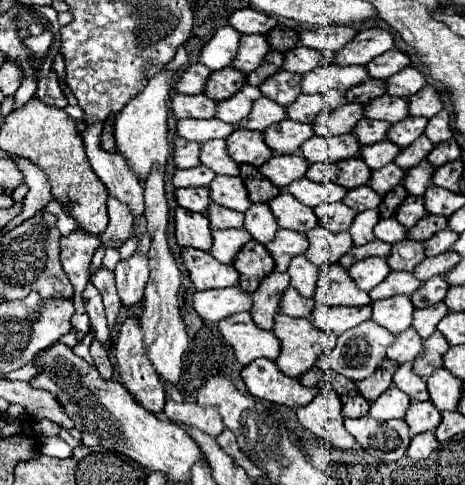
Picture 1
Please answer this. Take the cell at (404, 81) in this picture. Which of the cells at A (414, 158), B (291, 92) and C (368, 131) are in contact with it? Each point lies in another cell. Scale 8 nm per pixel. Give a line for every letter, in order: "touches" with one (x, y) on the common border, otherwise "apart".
A: apart
B: apart
C: apart

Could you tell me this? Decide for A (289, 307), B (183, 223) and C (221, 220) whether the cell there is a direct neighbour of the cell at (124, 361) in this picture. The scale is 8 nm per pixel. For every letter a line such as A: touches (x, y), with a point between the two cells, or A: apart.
A: apart
B: apart
C: apart

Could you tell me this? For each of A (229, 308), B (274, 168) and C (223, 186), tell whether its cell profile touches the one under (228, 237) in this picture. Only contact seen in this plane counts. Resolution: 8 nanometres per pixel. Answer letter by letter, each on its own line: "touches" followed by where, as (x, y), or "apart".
A: apart
B: apart
C: apart

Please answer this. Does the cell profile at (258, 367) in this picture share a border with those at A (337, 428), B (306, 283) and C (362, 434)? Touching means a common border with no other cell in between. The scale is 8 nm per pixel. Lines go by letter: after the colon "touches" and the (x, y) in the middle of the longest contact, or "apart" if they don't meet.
A: touches (309, 401)
B: apart
C: apart

